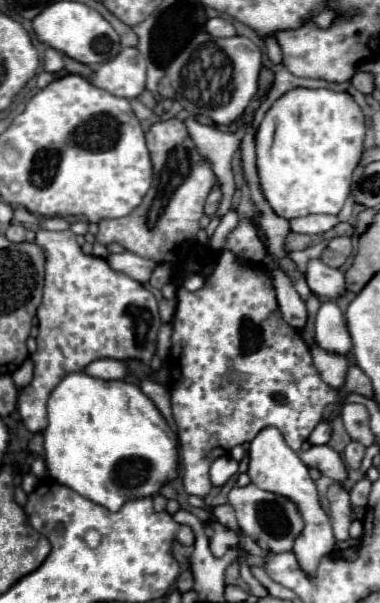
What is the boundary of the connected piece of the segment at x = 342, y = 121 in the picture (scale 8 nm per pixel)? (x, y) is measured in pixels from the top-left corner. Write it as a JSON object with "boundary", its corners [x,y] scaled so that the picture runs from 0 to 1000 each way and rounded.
{"boundary":[[[774,146],[742,156],[711,176],[674,219],[684,312],[716,348],[753,365],[811,355],[889,355],[921,322],[926,285],[953,259],[958,222],[953,182],[911,153],[874,153],[863,146]]]}

